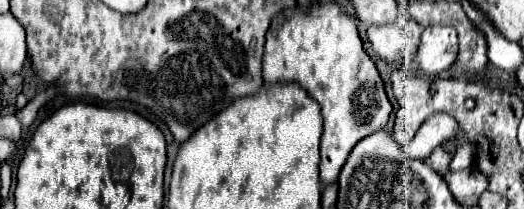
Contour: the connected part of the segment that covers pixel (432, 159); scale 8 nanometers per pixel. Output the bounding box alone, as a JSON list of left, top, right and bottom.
[423,146,451,172]

